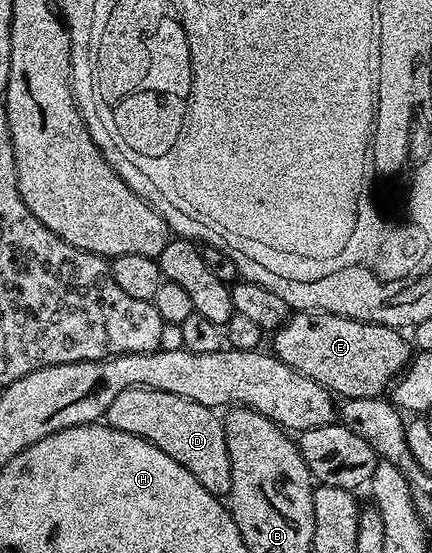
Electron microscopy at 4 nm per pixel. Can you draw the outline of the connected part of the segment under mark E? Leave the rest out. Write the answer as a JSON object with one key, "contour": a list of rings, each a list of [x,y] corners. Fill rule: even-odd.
{"contour":[[[296,312],[271,335],[270,350],[278,360],[282,360],[282,364],[290,364],[290,368],[294,368],[302,376],[310,376],[310,380],[322,384],[327,390],[332,391],[333,395],[339,396],[341,399],[379,398],[404,373],[408,363],[414,357],[414,350],[409,339],[405,335],[404,339],[400,334],[403,333],[394,326],[359,322],[337,314]]]}

